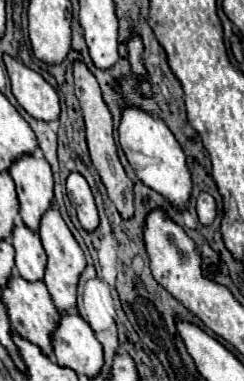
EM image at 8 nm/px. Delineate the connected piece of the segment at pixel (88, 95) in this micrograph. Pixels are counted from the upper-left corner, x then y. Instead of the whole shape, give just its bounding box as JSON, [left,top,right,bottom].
[74,60,134,218]

